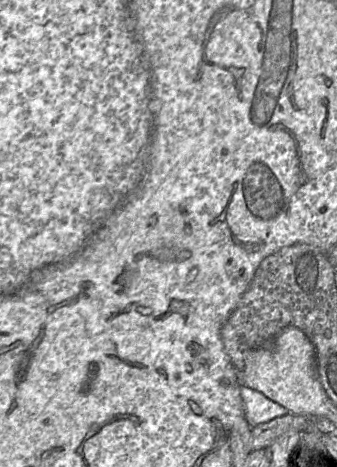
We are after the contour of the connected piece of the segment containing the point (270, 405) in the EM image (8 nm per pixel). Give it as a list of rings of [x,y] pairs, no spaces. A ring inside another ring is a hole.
[[[240,383],[240,395],[244,405],[244,415],[251,428],[290,413],[284,406],[243,383]]]

